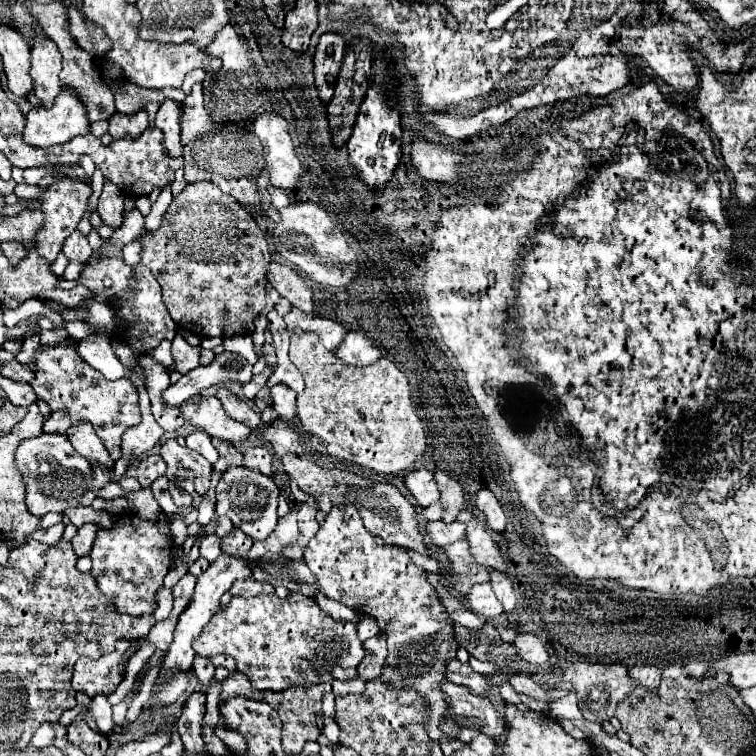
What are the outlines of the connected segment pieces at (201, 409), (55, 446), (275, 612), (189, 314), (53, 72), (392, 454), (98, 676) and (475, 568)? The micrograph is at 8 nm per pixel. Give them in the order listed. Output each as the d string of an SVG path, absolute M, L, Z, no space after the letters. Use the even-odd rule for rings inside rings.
M203 395L199 399L199 403L195 403L193 399L187 401L187 405L183 405L183 415L195 427L199 427L199 429L207 431L211 437L231 443L231 445L241 445L241 443L249 441L249 437L253 433L241 421L227 417L221 401L213 395Z
M41 433L35 439L21 441L15 453L15 461L27 485L27 507L37 517L43 517L49 511L63 513L67 507L79 505L79 499L91 491L93 469L89 461L83 461L83 457L75 453L67 437L61 433Z
M289 593L287 599L279 599L277 595L259 595L259 597L251 597L251 599L233 597L233 599L229 601L229 605L217 609L217 613L211 617L211 621L203 627L203 633L201 633L201 635L197 637L197 641L193 643L193 649L195 649L197 655L207 658L216 654L231 655L231 657L235 657L235 661L237 661L237 669L249 677L249 681L251 681L251 685L253 685L255 689L277 689L277 691L279 691L279 689L285 689L287 685L313 685L313 683L323 683L323 681L333 681L333 679L341 679L341 681L343 681L343 679L353 679L353 677L355 677L355 667L357 667L357 663L361 661L361 657L365 655L363 645L361 645L361 641L359 641L359 637L357 637L355 623L331 619L327 613L323 613L323 611L319 609L319 605L315 603L313 597L305 597L305 595L301 595L301 593Z
M193 183L177 193L163 215L163 223L157 231L145 231L139 237L141 263L151 269L163 291L163 303L171 313L171 319L185 331L201 337L235 337L251 335L253 319L263 311L267 303L267 279L265 271L271 263L271 251L267 247L265 233L259 229L253 215L231 195L225 195L211 183Z
M39 33L33 37L31 47L31 79L33 91L43 105L59 95L59 71L61 71L61 53L51 39L41 39Z
M293 331L289 337L289 357L305 379L305 389L297 395L297 415L311 435L313 449L377 473L411 471L427 451L427 433L423 421L416 416L405 373L389 359L369 367L347 365L327 351L313 331Z
M117 641L117 647L113 653L103 655L99 659L83 659L75 663L73 673L73 689L83 691L89 697L95 693L111 693L123 679L123 661L129 661L131 657L131 641Z
M465 539L455 541L445 547L445 555L455 567L455 587L459 595L467 595L467 591L478 583L488 582L490 574L487 567L479 565L475 557L469 553L469 543Z

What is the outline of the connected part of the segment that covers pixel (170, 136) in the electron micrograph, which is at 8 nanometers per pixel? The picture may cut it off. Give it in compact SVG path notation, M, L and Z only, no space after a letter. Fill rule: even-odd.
M165 99L155 117L155 127L161 129L165 135L167 151L171 149L177 151L175 155L171 155L173 158L181 157L179 117L181 117L181 103L177 103L175 99Z

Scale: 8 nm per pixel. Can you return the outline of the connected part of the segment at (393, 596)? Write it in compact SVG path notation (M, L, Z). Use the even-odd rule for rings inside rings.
M337 505L331 509L317 535L305 547L305 565L315 575L323 595L377 619L389 647L381 673L383 681L397 687L411 685L427 697L431 703L431 717L427 719L429 737L435 741L447 737L439 729L449 713L441 683L445 681L445 663L455 657L459 641L451 617L443 609L435 587L427 581L427 571L409 559L407 549L387 545L371 535L353 505Z

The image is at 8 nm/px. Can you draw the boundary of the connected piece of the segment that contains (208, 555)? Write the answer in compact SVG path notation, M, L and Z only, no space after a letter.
M205 535L200 543L200 556L207 561L215 561L221 555L221 539L217 535Z

